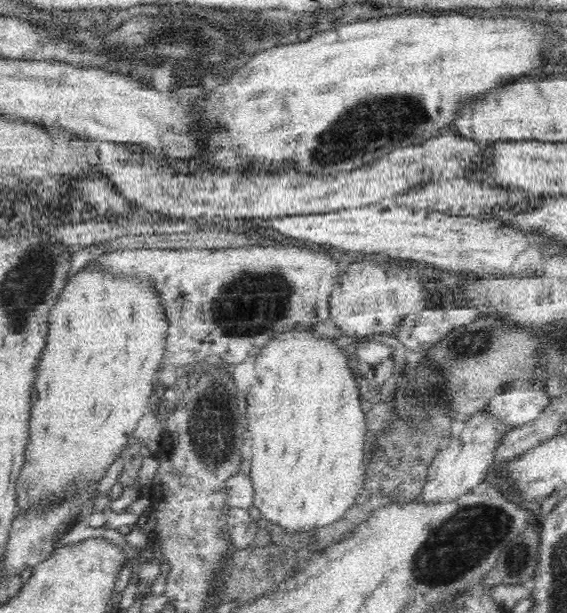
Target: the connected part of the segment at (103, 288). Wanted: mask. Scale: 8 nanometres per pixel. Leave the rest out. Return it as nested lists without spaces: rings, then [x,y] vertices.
[[[89,262],[85,266],[86,268],[80,270],[74,278],[70,279],[70,282],[66,282],[60,293],[58,304],[52,307],[49,314],[50,332],[47,336],[48,342],[46,342],[37,379],[33,386],[36,388],[38,396],[36,401],[33,402],[30,419],[30,442],[26,447],[26,468],[22,468],[22,476],[20,476],[20,482],[18,482],[18,508],[26,508],[26,504],[38,504],[38,500],[48,500],[50,497],[58,497],[59,494],[64,496],[66,490],[62,490],[62,488],[66,488],[66,484],[70,484],[70,480],[78,480],[78,476],[84,476],[85,480],[90,481],[99,480],[104,476],[106,470],[111,468],[111,465],[126,448],[140,418],[149,411],[150,396],[153,393],[152,378],[156,376],[166,354],[166,338],[168,338],[166,328],[168,328],[168,324],[164,322],[166,320],[164,306],[160,304],[164,300],[164,296],[161,296],[160,288],[156,287],[156,280],[153,280],[153,276],[148,278],[144,273],[142,278],[138,278],[138,274],[136,274],[136,278],[132,278],[130,274],[126,276],[124,272],[120,276],[118,274],[106,274],[106,272],[98,270],[98,266],[104,266],[104,264],[97,264],[97,262]]]

